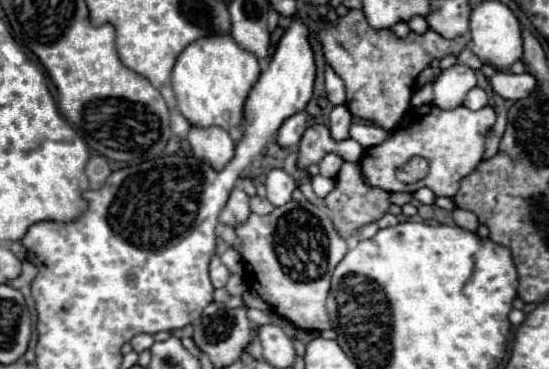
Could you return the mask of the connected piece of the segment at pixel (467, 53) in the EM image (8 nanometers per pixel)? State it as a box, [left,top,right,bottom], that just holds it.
[457,41,481,69]

